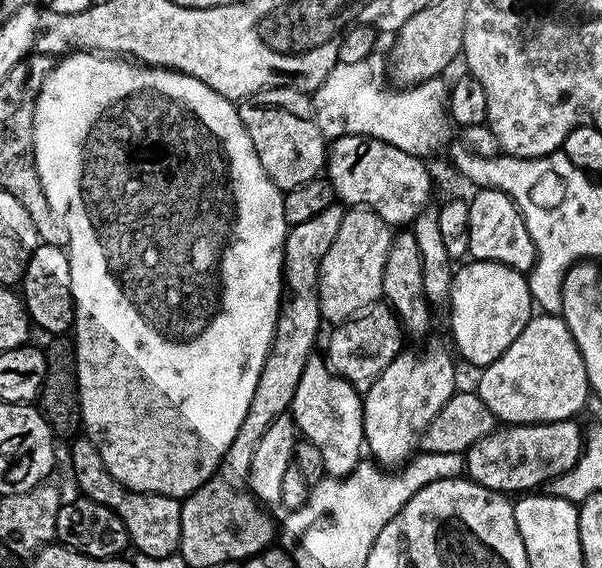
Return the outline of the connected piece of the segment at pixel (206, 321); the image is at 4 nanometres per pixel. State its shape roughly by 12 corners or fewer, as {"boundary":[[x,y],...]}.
{"boundary":[[76,51],[37,97],[86,438],[186,497],[289,228],[239,108]]}

